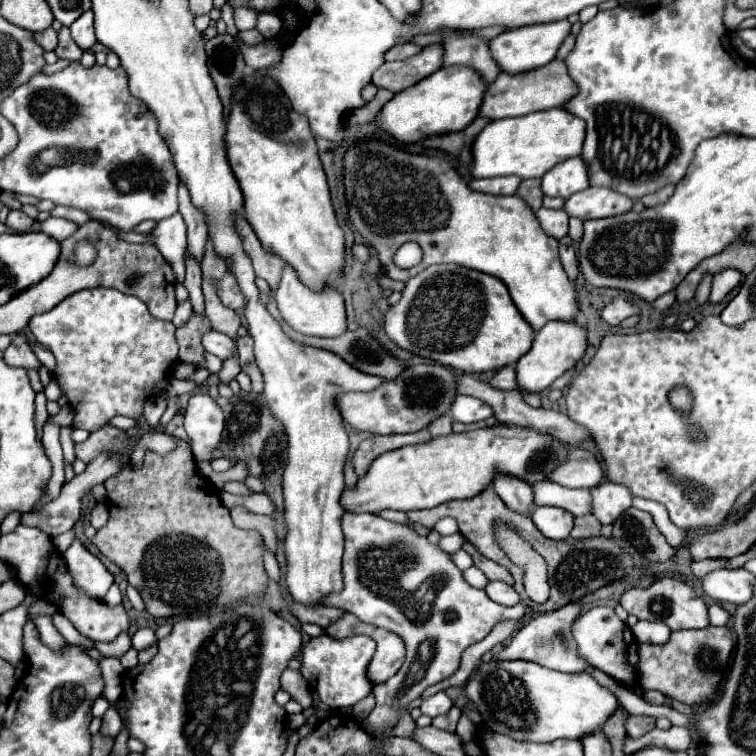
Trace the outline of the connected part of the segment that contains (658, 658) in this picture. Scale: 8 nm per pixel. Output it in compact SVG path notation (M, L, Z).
M707 626L701 630L671 632L667 644L639 644L639 684L645 690L659 690L683 704L705 704L717 696L717 684L725 678L731 650L733 640L729 628Z

